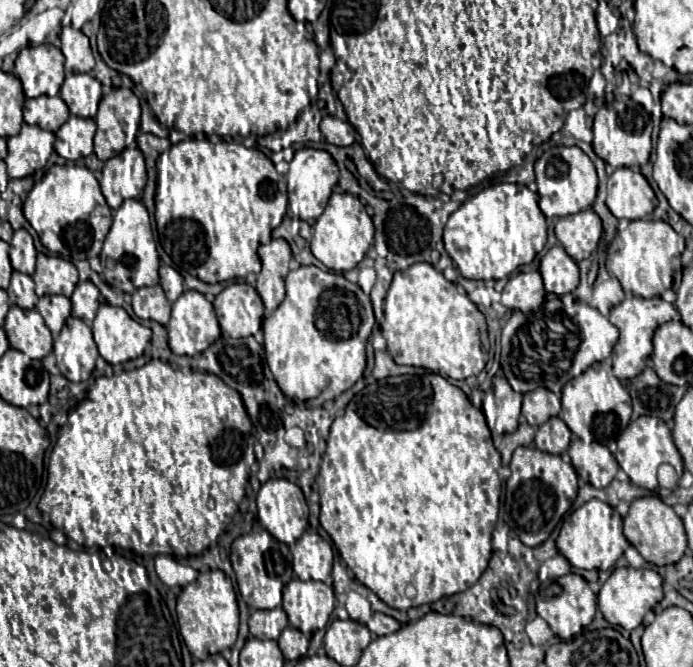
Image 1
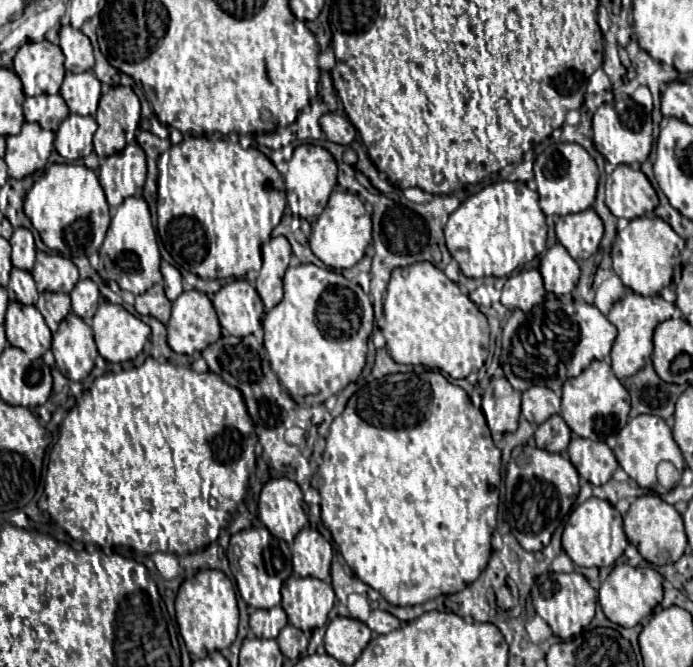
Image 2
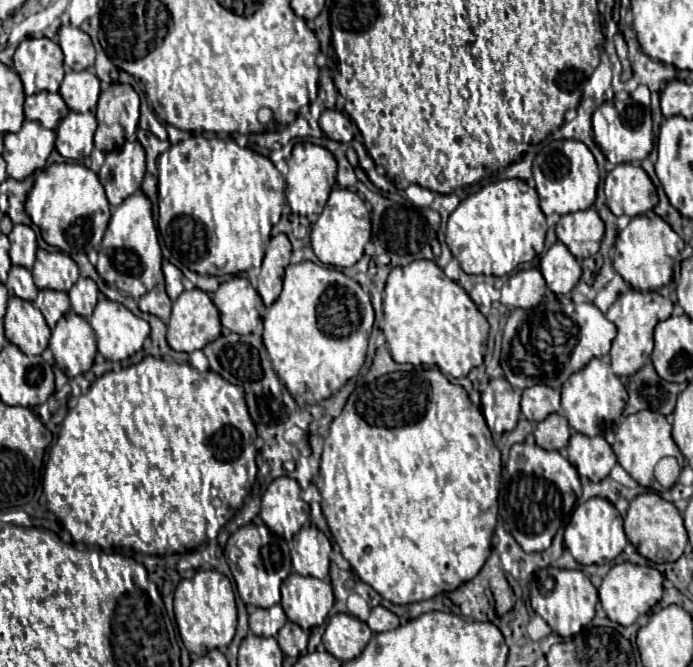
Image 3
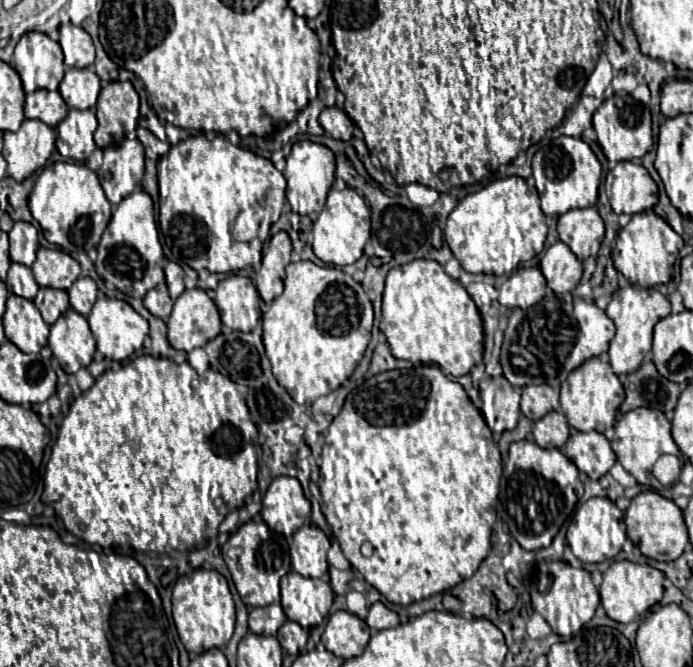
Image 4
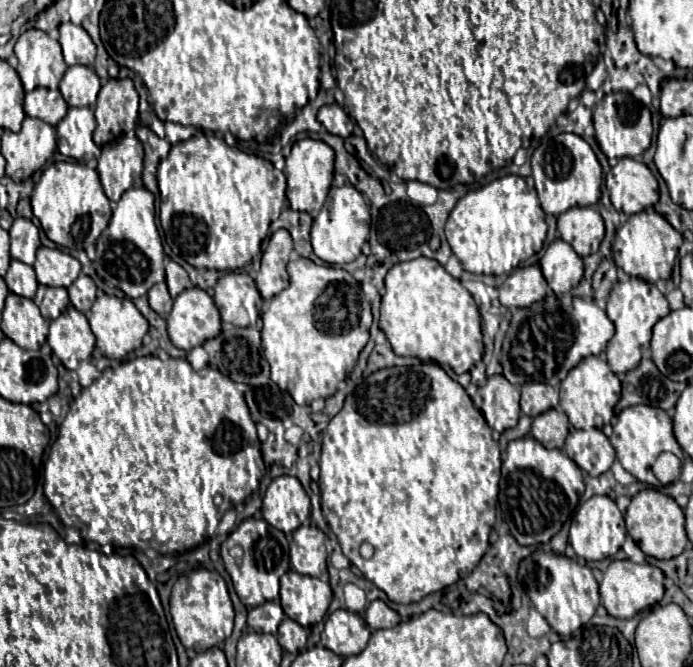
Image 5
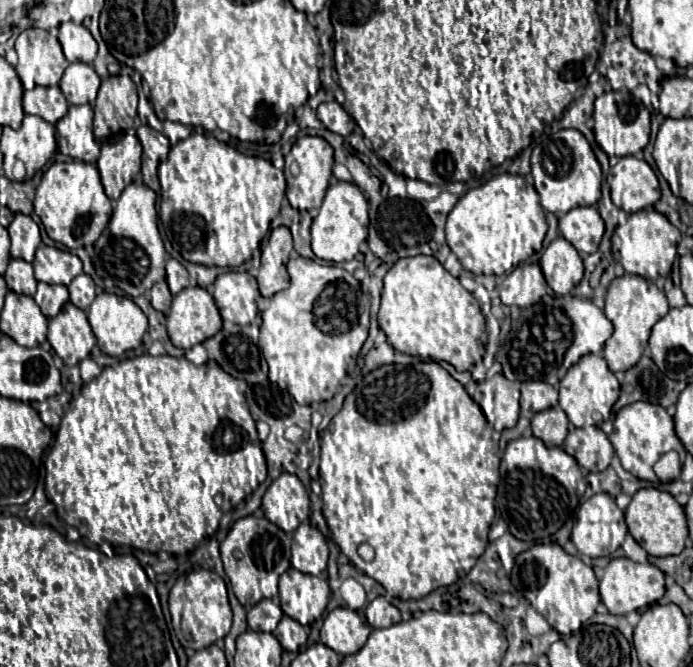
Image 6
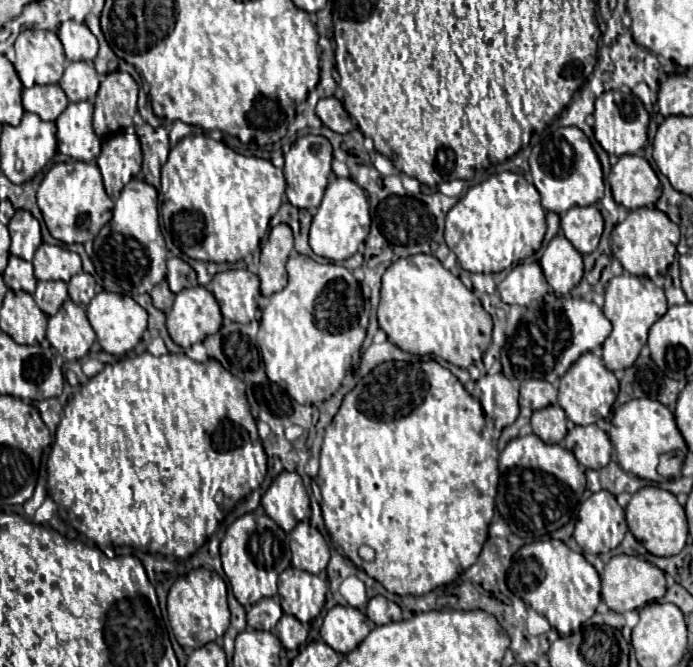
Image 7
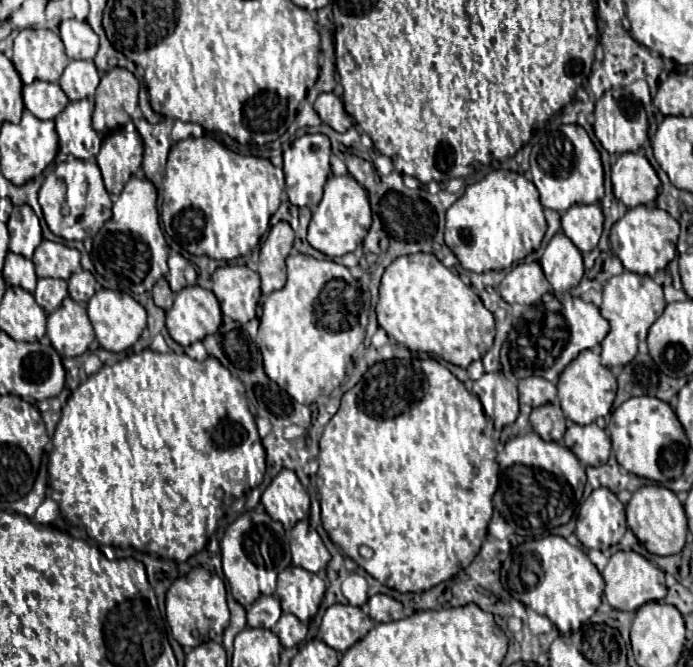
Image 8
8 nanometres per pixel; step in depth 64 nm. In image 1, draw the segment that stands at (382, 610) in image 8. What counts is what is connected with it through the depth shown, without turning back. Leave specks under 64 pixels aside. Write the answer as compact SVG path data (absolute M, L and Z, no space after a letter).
M374 612L366 626L374 636L386 636L386 634L392 634L400 628L400 624L394 618L390 618L386 614L380 614L380 612Z

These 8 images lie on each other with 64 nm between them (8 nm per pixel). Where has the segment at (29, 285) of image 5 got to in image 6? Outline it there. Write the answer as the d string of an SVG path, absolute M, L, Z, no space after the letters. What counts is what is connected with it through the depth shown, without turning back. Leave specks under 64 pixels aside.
M10 260L8 270L4 274L4 280L8 284L8 288L16 294L26 294L26 296L34 296L36 292L36 278L34 278L34 270L32 264L24 262L24 260Z

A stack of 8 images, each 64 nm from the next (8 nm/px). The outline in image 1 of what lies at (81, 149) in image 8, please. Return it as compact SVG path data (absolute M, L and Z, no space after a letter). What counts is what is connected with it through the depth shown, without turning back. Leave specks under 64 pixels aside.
M70 116L68 122L60 126L60 130L56 132L54 150L66 160L72 160L72 162L82 160L90 156L94 150L94 144L92 144L94 132L96 132L96 122L92 118Z

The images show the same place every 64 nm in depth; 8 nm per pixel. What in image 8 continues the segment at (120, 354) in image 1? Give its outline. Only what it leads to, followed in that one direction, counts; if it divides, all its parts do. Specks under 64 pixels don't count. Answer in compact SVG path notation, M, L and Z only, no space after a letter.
M98 290L88 302L88 316L96 332L96 340L108 352L124 352L136 344L146 328L146 310L128 294L118 290Z

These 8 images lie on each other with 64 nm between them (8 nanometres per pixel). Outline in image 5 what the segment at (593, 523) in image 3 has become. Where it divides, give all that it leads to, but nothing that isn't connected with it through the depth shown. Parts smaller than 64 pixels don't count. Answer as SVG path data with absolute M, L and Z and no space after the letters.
M592 496L590 500L580 504L578 512L574 514L568 540L570 540L576 556L592 562L592 560L604 560L604 558L614 556L622 548L624 538L626 538L624 516L618 510L616 502L608 496Z

